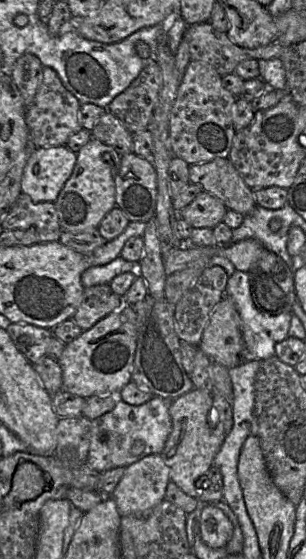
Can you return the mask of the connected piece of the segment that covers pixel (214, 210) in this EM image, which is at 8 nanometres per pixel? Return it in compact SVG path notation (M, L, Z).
M203 191L179 212L179 217L184 219L193 228L212 229L223 221L227 210L220 199Z

